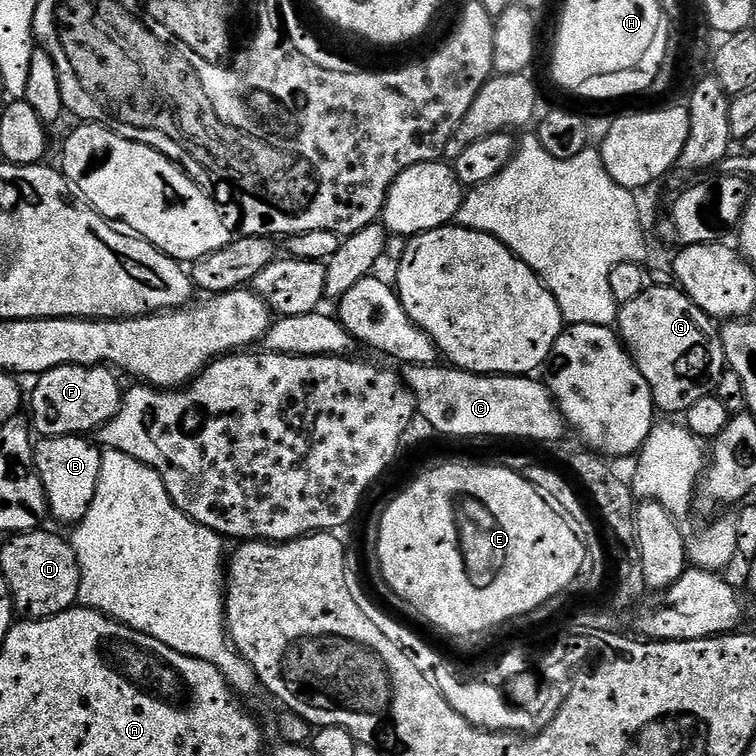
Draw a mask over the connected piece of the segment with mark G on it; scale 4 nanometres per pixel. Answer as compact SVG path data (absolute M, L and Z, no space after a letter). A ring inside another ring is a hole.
M679 287L645 288L634 302L619 309L618 335L642 378L652 388L652 402L661 413L687 413L698 398L713 395L726 365L717 321L703 312Z

